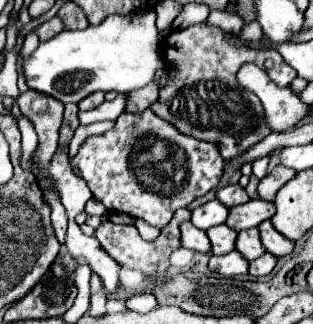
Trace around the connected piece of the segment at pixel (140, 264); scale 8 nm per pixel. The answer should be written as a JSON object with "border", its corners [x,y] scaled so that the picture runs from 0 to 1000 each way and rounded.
{"border":[[[565,645],[553,676],[540,682],[540,694],[527,694],[527,707],[514,707],[514,725],[495,744],[463,744],[450,738],[444,713],[431,707],[431,694],[367,694],[355,682],[329,682],[310,707],[304,707],[304,731],[316,744],[316,756],[387,818],[425,824],[438,836],[450,836],[457,849],[489,849],[502,836],[508,806],[534,799],[546,787],[553,769],[565,769],[572,750],[572,688],[585,688],[591,676],[610,676],[610,651],[597,645]]]}

